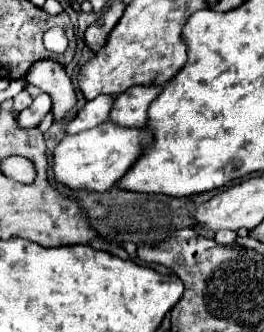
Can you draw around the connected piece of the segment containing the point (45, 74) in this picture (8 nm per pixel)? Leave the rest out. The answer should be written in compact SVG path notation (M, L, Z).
M42 59L40 63L36 63L36 67L32 67L26 81L40 87L44 93L50 95L50 99L52 99L50 113L54 115L56 123L62 121L74 109L76 91L72 87L70 77L66 75L66 71L60 63L50 61L50 59Z

